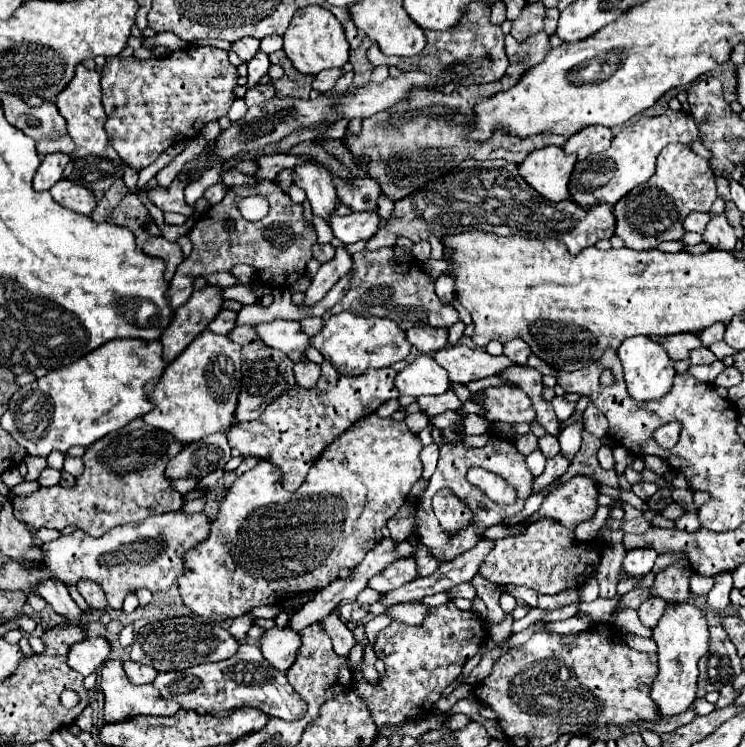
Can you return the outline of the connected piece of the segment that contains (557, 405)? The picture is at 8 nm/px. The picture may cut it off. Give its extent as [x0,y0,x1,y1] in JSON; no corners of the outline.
[552,395,574,421]

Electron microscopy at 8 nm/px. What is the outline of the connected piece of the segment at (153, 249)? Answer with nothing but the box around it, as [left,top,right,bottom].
[142,235,184,281]

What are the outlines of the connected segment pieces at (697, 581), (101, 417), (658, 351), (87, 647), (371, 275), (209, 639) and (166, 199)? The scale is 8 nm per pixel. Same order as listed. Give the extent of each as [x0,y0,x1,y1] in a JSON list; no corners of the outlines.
[[690,573,712,595],[2,339,168,457],[618,337,674,401],[68,637,112,677],[330,247,460,329],[132,617,238,671],[148,181,194,219]]

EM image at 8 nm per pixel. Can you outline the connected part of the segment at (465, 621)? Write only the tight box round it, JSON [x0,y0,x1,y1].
[351,601,488,727]

